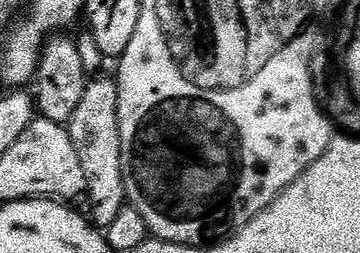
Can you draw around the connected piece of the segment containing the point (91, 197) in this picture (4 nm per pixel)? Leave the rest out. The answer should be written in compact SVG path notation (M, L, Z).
M96 76L91 79L82 95L82 100L78 104L78 109L74 111L74 116L67 122L70 132L70 140L74 140L74 152L78 152L78 160L82 163L82 172L86 172L86 199L92 205L90 221L97 228L106 228L118 217L118 212L126 205L126 188L124 187L124 177L122 176L122 140L120 139L120 129L118 128L118 88L115 77Z

